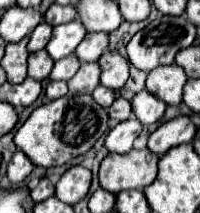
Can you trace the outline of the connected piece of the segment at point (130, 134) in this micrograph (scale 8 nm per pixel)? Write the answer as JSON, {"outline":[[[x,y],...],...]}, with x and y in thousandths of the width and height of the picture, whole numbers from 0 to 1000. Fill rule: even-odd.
{"outline":[[[650,545],[640,563],[600,573],[580,601],[560,601],[540,620],[540,638],[530,638],[530,695],[550,714],[620,723],[620,714],[660,704],[660,676],[690,648],[700,620],[710,620],[710,582],[670,545]]]}

